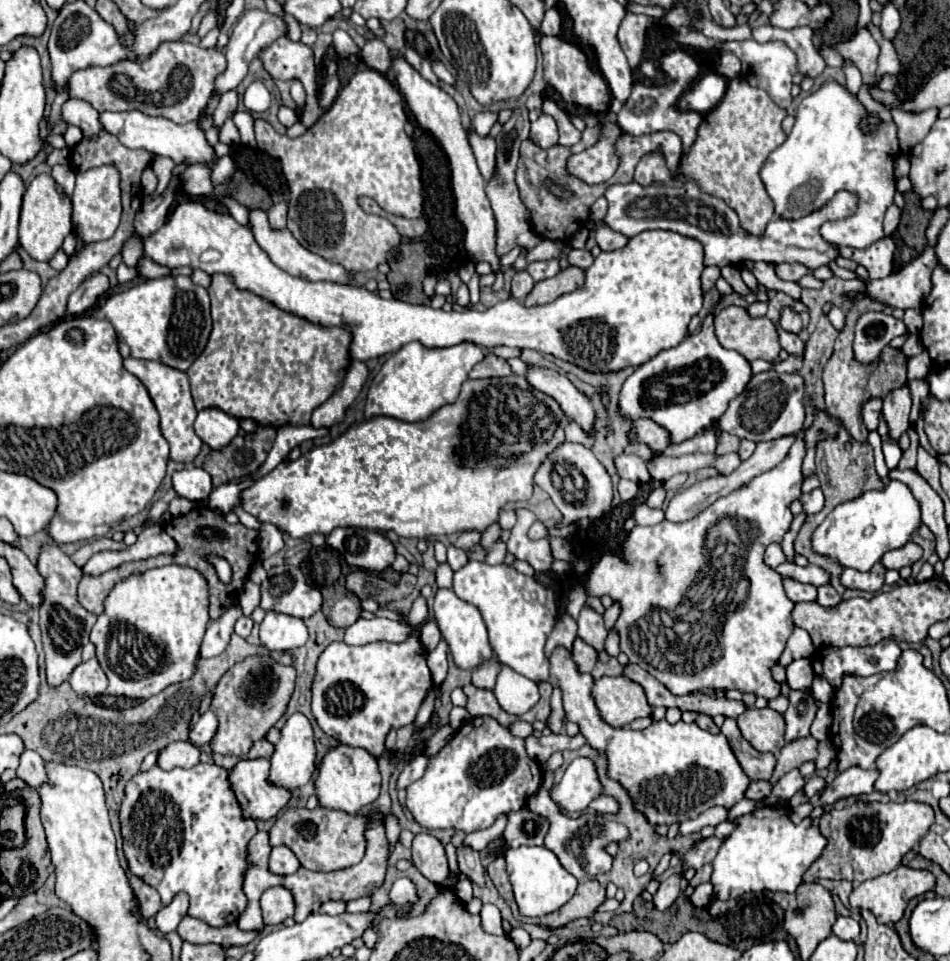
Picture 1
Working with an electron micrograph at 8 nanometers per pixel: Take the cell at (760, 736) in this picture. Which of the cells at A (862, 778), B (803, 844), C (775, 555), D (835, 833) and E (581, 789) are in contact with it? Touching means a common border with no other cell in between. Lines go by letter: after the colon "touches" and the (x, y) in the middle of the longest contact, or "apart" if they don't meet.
A: apart
B: apart
C: apart
D: apart
E: apart

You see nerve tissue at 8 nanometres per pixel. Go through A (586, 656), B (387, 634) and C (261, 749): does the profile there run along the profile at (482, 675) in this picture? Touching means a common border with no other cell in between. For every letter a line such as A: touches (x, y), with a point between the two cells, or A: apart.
A: apart
B: apart
C: apart

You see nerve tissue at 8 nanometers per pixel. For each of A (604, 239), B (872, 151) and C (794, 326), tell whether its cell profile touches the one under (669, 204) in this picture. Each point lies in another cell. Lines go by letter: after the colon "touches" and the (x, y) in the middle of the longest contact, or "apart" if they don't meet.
A: touches (615, 230)
B: touches (827, 220)
C: apart

